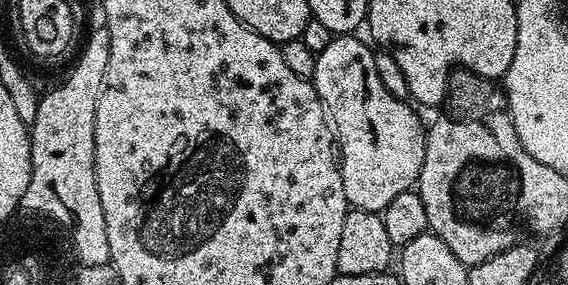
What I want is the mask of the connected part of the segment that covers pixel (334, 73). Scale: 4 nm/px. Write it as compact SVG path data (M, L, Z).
M358 36L331 37L328 48L317 54L316 72L312 81L314 91L326 107L332 129L340 143L342 179L347 203L355 210L381 212L385 206L392 204L394 197L400 196L400 192L415 189L420 168L424 164L427 127L424 122L422 126L418 119L419 111L409 101L392 96L392 92L384 88L384 83L380 81L380 72L376 72L375 51L367 46Z

